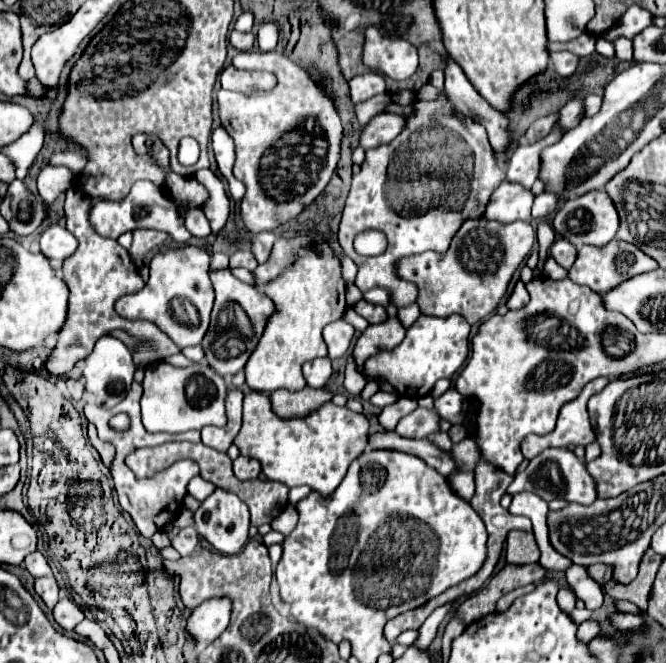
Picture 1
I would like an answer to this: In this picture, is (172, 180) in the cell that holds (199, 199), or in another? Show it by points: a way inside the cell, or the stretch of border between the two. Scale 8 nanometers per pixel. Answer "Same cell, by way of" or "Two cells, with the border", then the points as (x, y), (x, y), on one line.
Same cell, by way of (196, 199)

